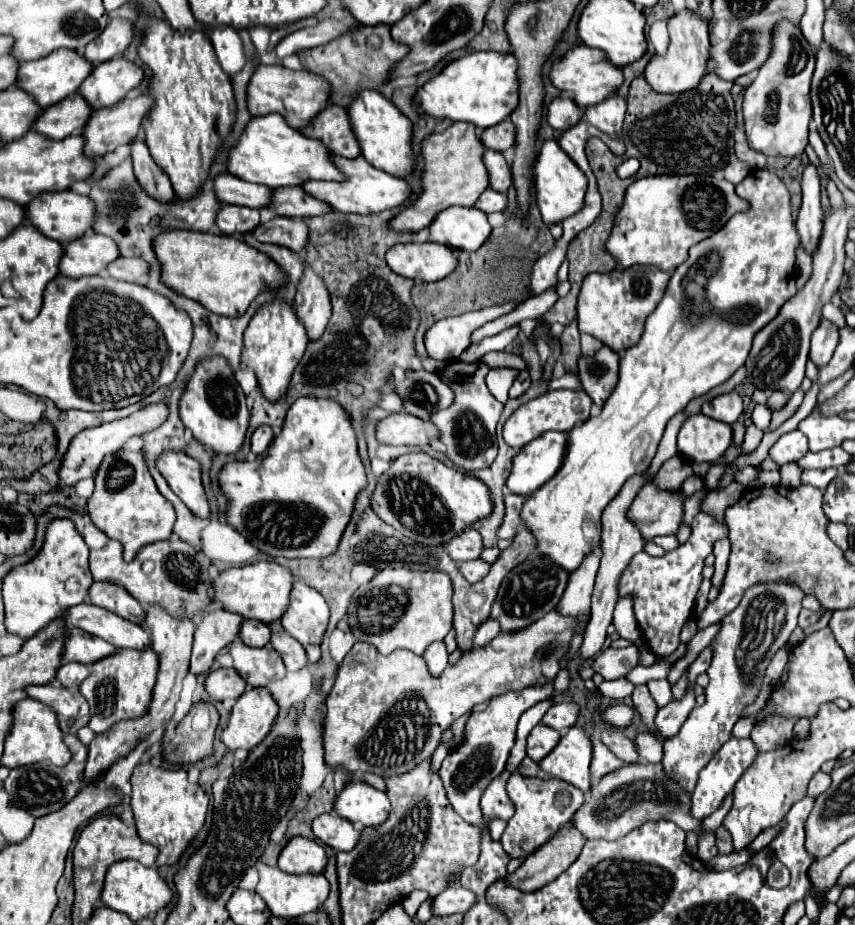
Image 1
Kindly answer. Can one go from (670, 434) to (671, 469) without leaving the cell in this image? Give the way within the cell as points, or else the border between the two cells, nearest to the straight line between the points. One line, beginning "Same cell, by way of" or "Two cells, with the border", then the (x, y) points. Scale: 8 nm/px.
Two cells, with the border (650, 481), (653, 477), (656, 477), (662, 464), (678, 453)

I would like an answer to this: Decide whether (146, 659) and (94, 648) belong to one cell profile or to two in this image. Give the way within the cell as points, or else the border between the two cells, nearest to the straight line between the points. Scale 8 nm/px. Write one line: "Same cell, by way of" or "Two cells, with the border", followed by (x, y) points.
Two cells, with the border (89, 665), (95, 664), (97, 661), (103, 660), (105, 657), (113, 656), (117, 652), (117, 649)

